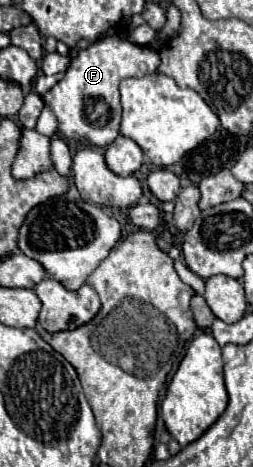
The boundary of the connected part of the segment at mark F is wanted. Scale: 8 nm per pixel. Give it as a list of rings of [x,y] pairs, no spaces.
[[[108,37],[108,39],[98,39],[92,43],[88,49],[82,49],[78,57],[70,63],[64,79],[60,79],[42,99],[48,103],[58,117],[60,123],[60,133],[70,137],[70,139],[88,139],[90,143],[98,147],[108,147],[118,135],[120,135],[120,121],[122,121],[122,107],[120,107],[120,91],[118,85],[126,77],[144,77],[150,75],[158,69],[160,57],[158,53],[148,47],[148,45],[134,45],[126,39],[120,37]]]

